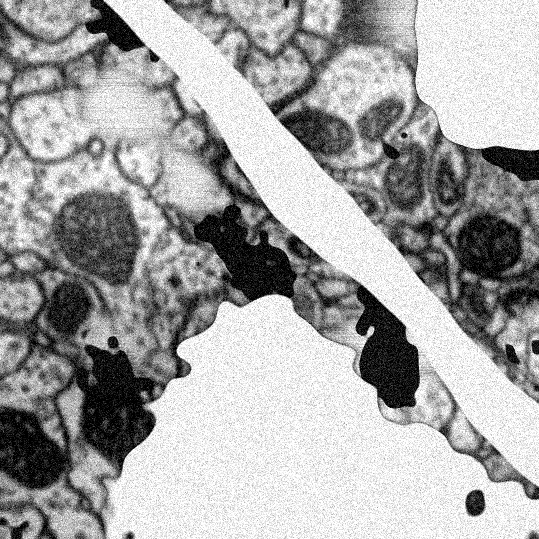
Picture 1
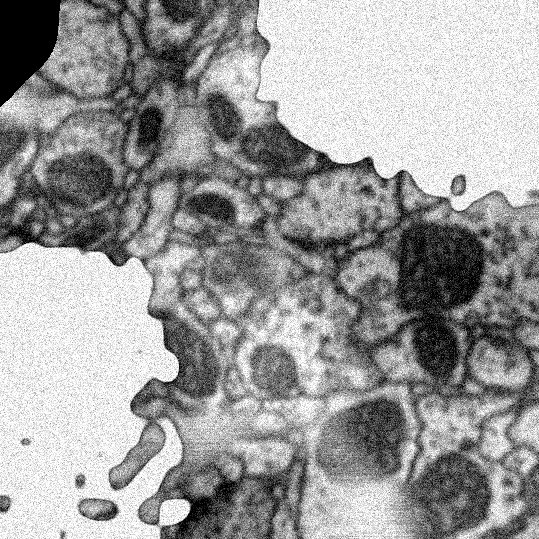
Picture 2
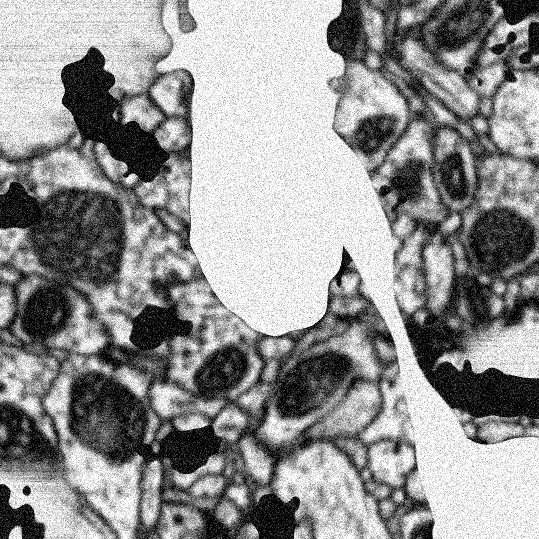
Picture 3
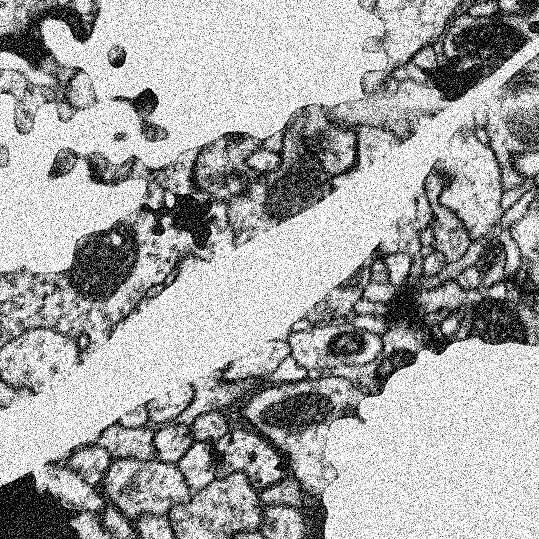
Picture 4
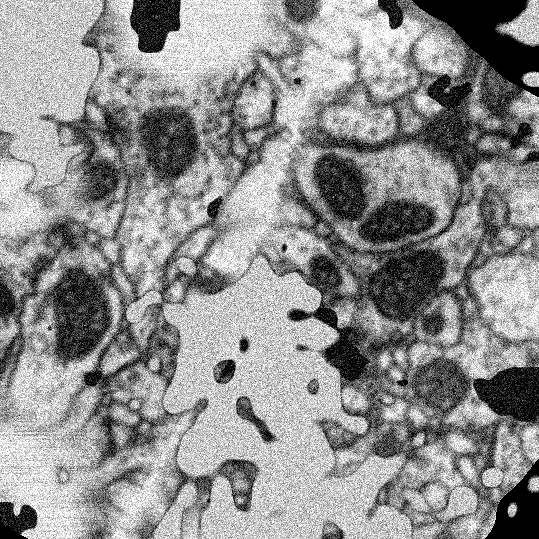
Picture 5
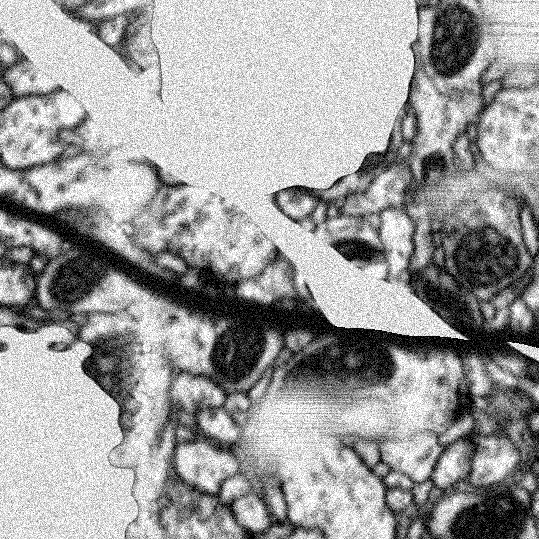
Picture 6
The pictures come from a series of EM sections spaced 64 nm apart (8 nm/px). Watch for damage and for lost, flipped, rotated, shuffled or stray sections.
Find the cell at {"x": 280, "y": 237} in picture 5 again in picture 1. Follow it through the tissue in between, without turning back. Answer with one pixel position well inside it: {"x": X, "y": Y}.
{"x": 295, "y": 245}

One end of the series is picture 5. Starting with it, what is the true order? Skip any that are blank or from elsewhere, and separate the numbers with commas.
5, 4, 1, 3, 2, 6

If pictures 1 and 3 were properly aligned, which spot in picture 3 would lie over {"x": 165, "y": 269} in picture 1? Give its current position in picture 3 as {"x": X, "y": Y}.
{"x": 160, "y": 266}

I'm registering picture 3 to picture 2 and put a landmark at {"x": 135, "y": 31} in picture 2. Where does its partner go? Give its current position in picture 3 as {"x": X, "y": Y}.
{"x": 495, "y": 75}

